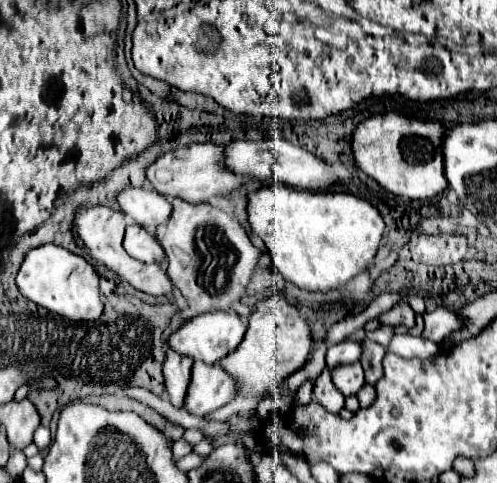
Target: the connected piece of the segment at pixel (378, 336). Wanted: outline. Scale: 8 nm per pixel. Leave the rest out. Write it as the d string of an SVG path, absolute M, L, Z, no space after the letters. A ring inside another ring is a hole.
M382 326L382 328L374 330L374 332L366 332L366 338L368 338L368 340L374 340L374 342L378 342L378 344L382 344L382 346L388 346L392 334L394 334L394 332L392 332L390 326Z

